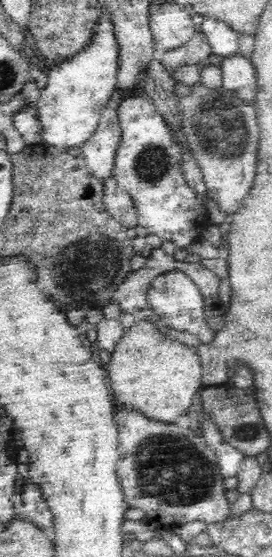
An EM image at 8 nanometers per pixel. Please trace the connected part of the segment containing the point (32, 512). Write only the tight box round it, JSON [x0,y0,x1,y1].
[20,483,53,532]

